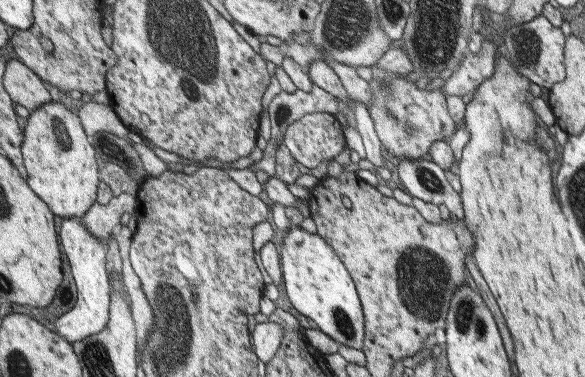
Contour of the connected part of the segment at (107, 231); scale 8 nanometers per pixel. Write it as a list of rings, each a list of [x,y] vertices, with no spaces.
[[[125,193],[114,197],[106,205],[96,204],[82,217],[82,220],[95,237],[106,242],[118,230],[121,217],[125,213],[130,215],[138,213],[137,207],[137,196]]]

